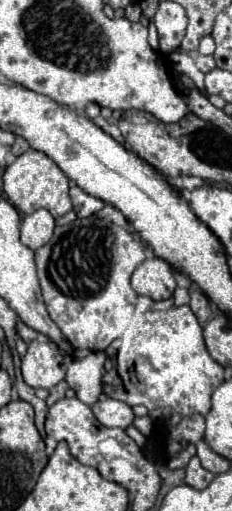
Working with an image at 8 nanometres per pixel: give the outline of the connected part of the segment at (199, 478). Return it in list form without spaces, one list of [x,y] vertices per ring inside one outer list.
[[[194,456],[194,458],[188,462],[188,466],[186,466],[186,478],[184,478],[184,482],[186,482],[188,486],[192,486],[192,488],[202,490],[202,488],[206,488],[206,486],[210,484],[210,480],[214,480],[214,474],[208,472],[208,470],[204,470],[204,468],[200,466],[200,460]]]

